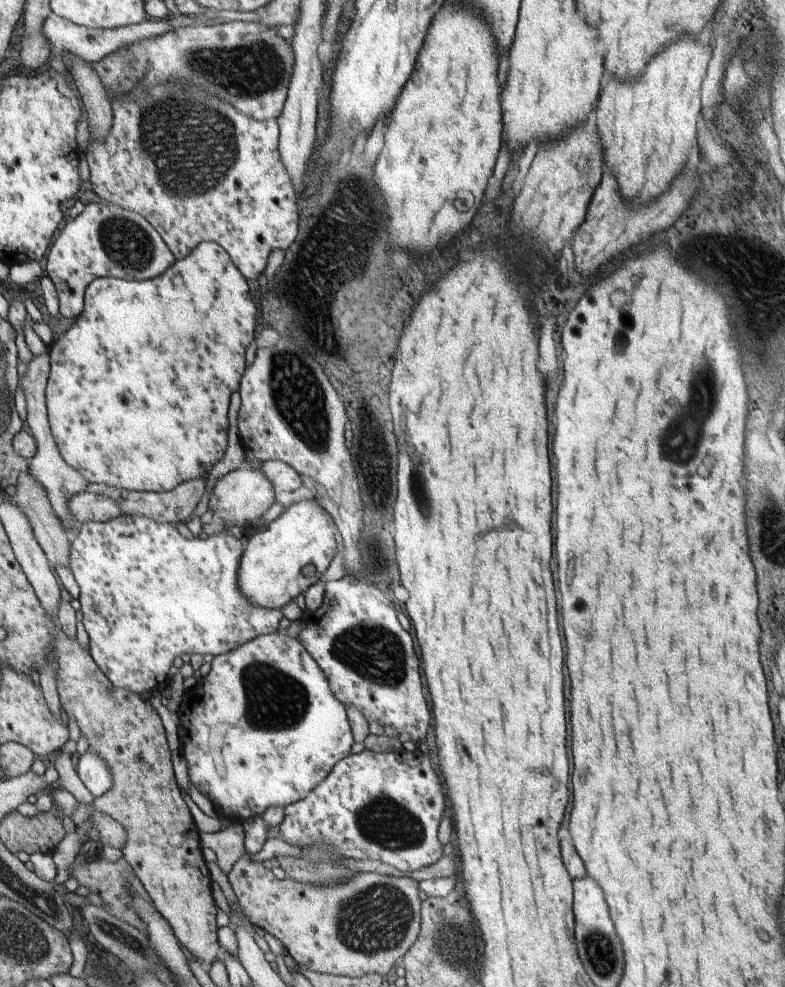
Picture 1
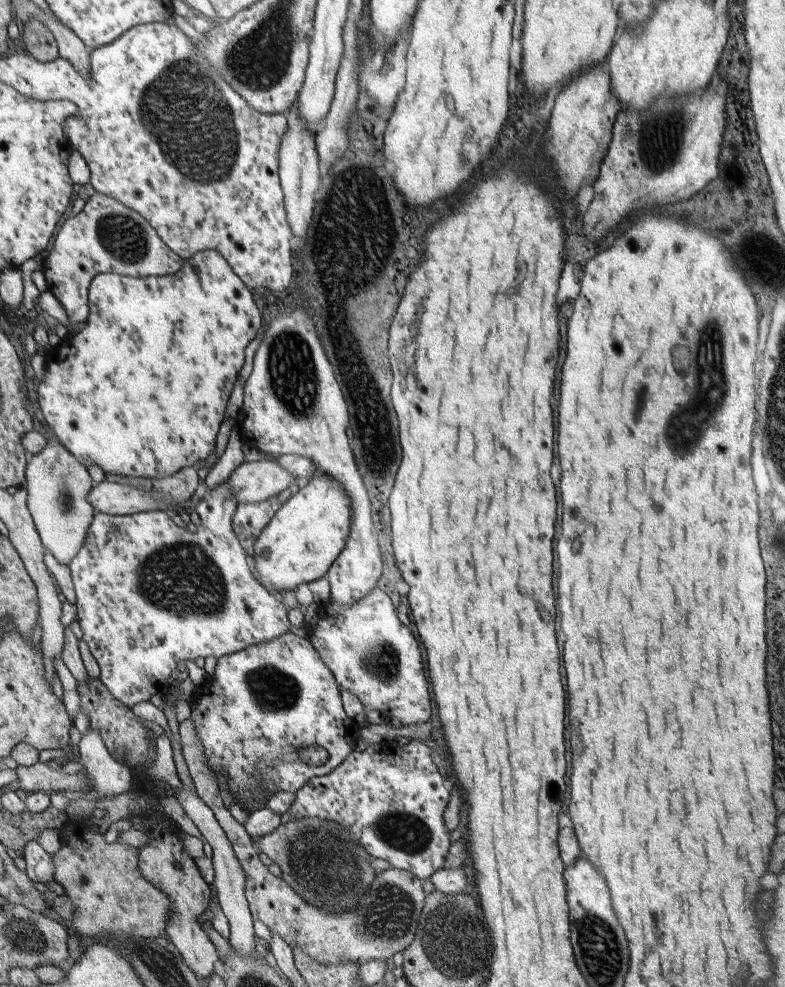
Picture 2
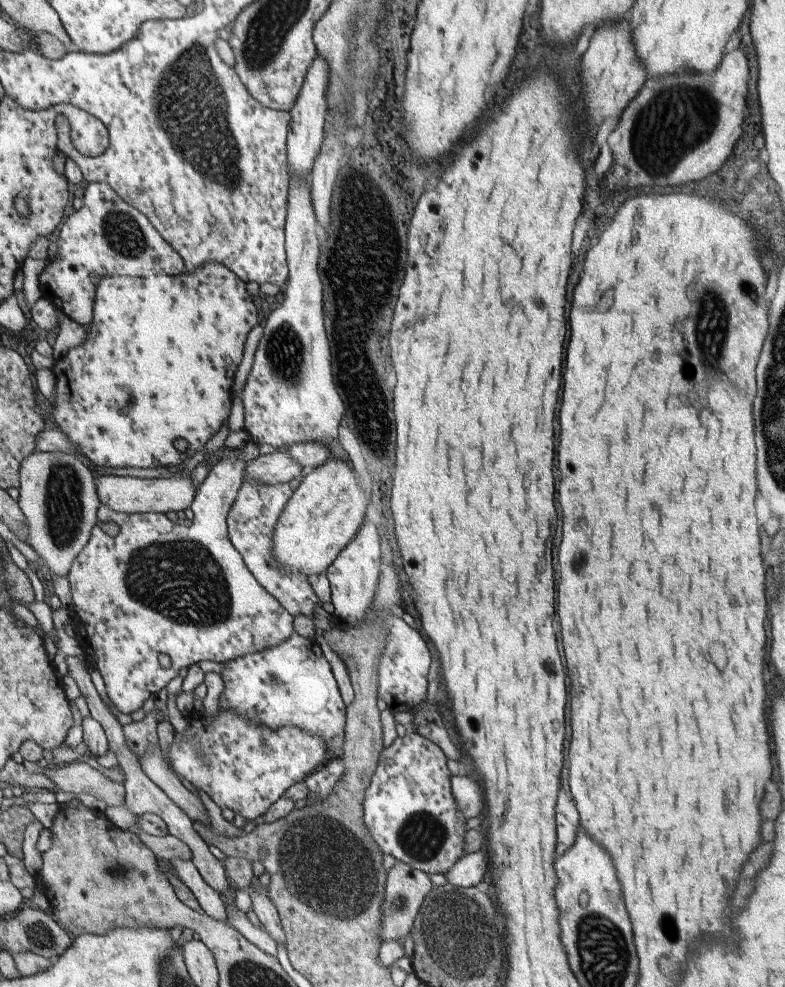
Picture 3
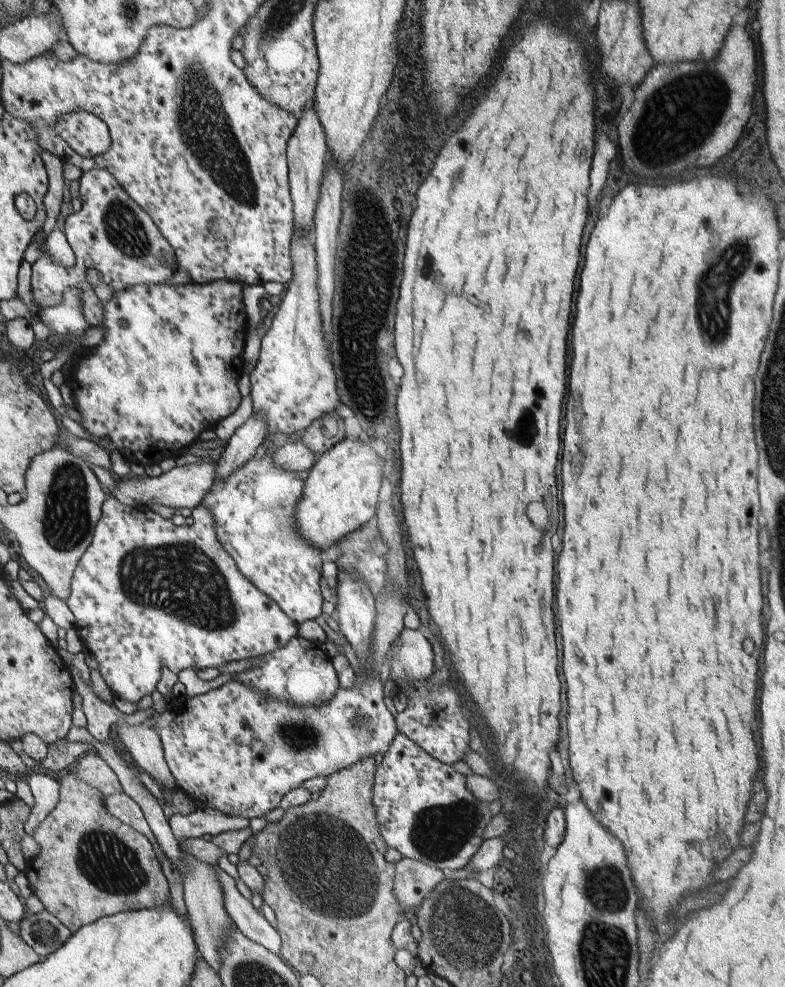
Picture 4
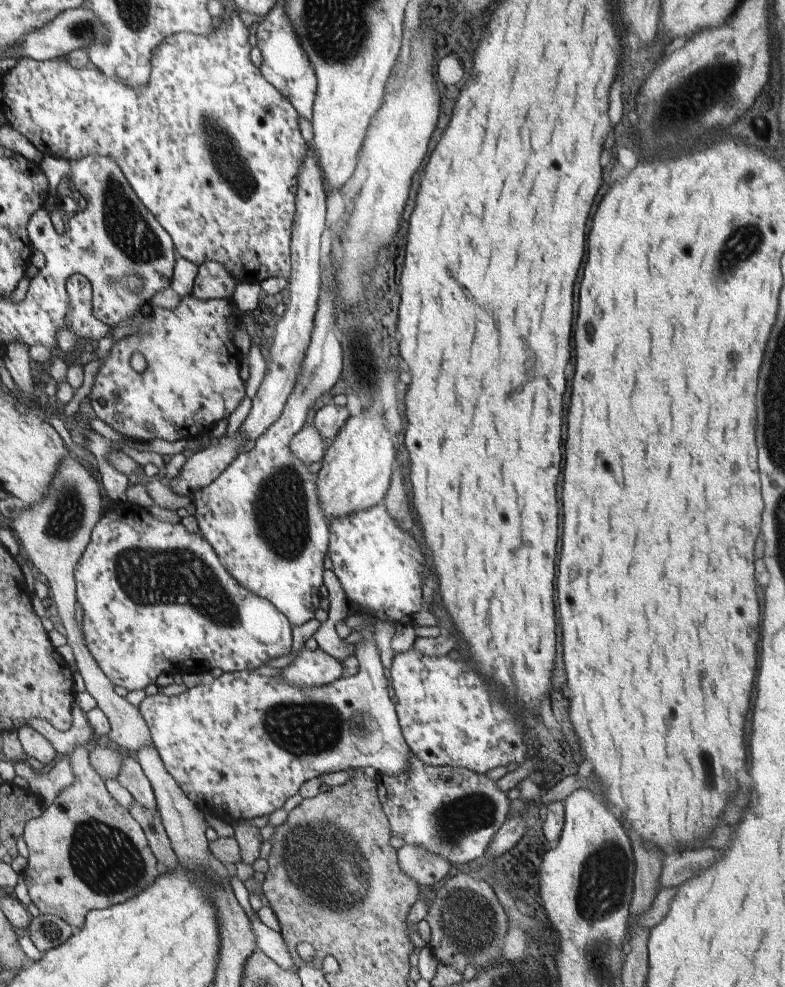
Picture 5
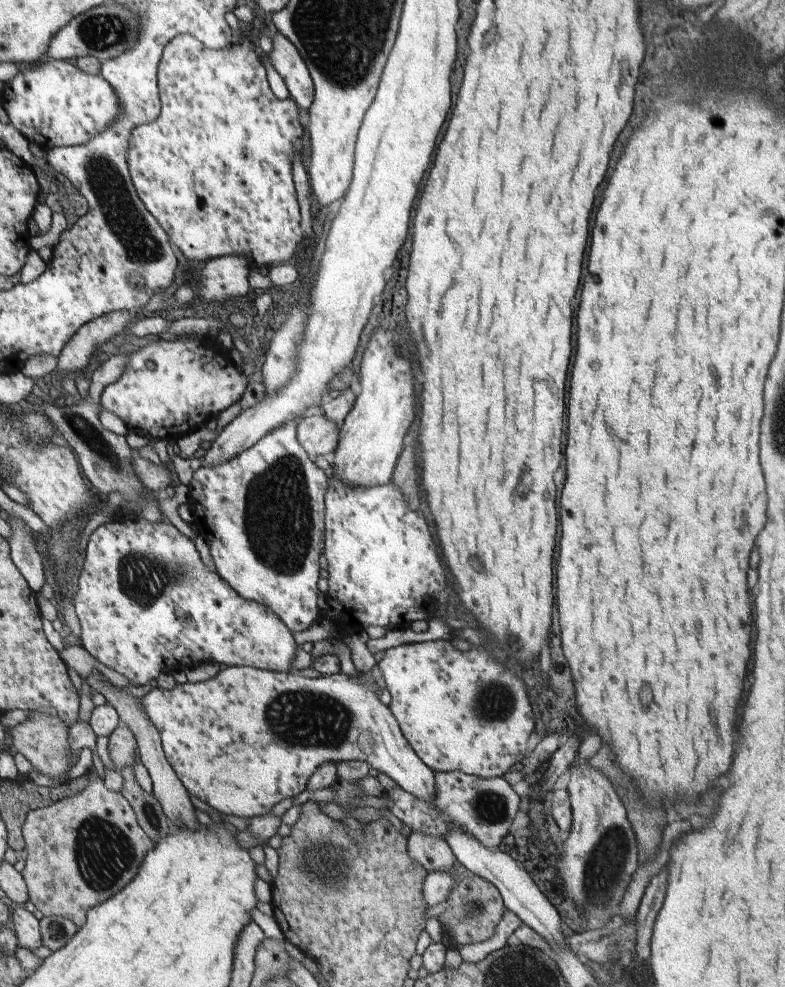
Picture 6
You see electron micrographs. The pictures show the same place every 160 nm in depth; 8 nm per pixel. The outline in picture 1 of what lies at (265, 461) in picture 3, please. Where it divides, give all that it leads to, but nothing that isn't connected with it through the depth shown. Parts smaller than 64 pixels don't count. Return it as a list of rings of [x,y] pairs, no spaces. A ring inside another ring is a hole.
[[[244,466],[218,479],[210,495],[209,509],[212,510],[215,521],[225,526],[248,524],[262,518],[276,501],[274,494],[272,483],[260,469],[252,470]]]

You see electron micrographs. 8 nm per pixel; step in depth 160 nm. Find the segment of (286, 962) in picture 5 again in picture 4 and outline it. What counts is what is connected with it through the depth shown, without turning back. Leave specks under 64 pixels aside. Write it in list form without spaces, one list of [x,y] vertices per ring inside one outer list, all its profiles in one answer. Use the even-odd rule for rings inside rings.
[[[218,865],[214,868],[223,890],[226,912],[233,920],[233,924],[252,942],[258,942],[278,954],[281,950],[279,932],[266,921],[260,910],[254,908],[252,903],[242,896],[236,887],[234,878],[220,869]]]

